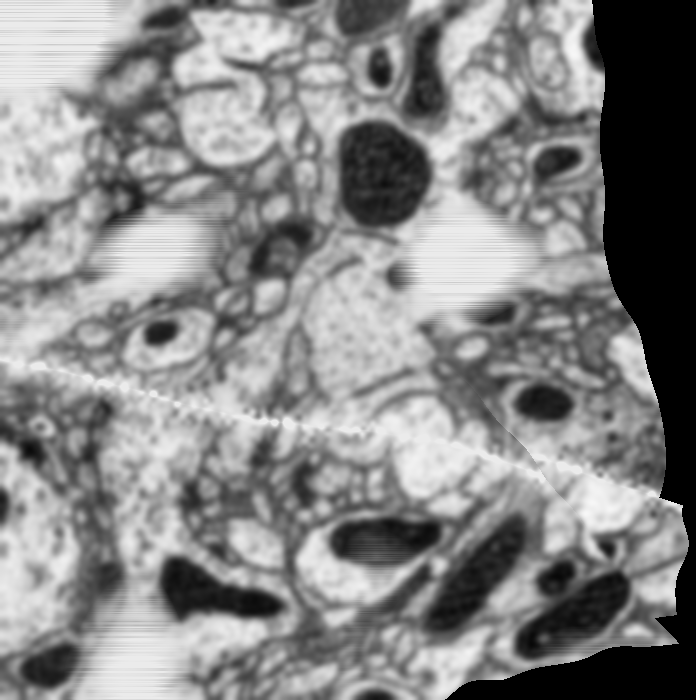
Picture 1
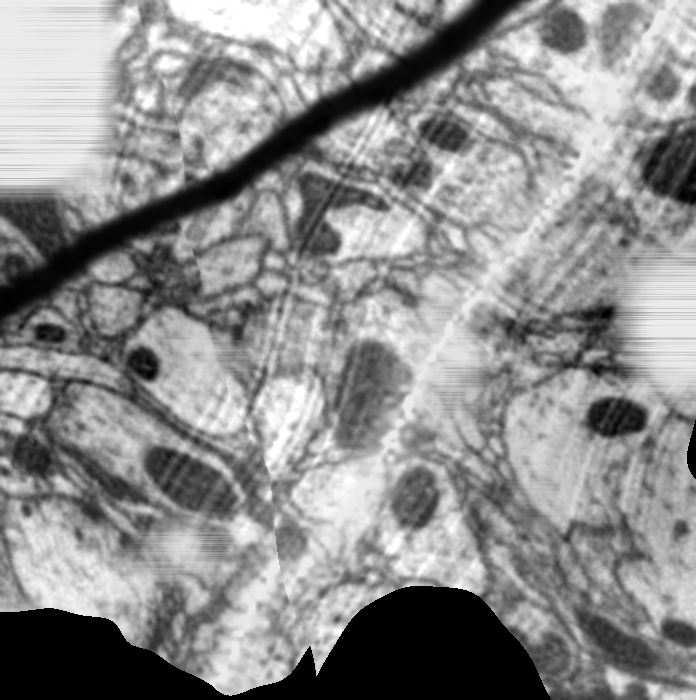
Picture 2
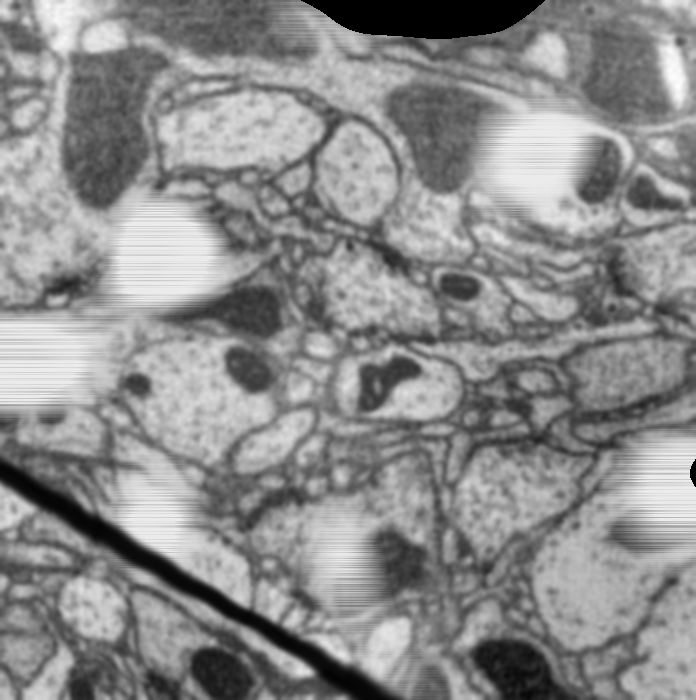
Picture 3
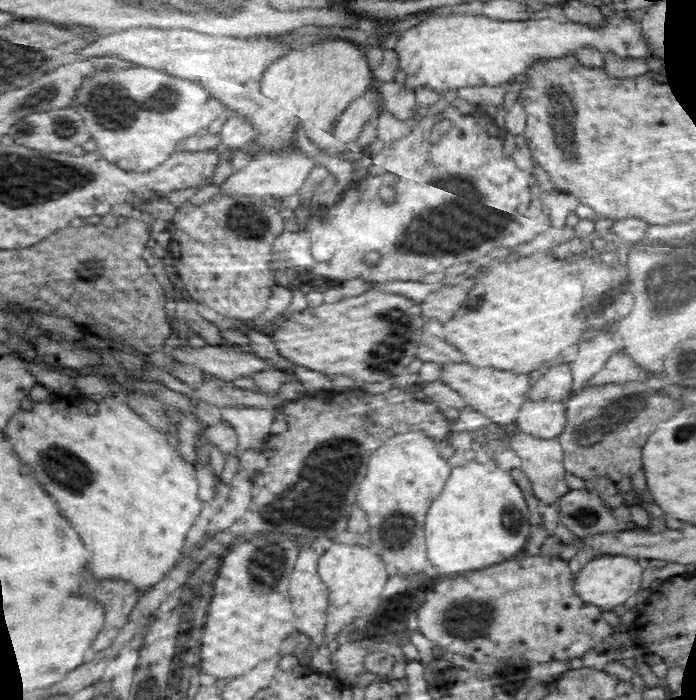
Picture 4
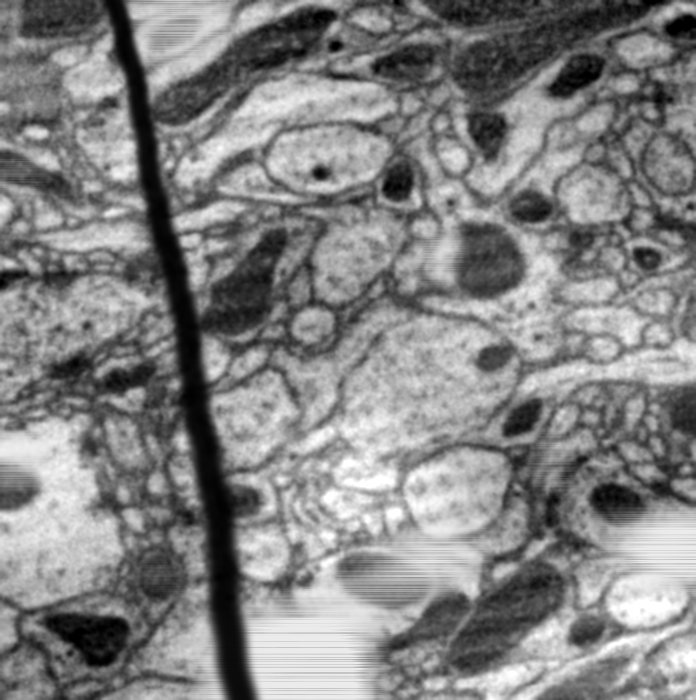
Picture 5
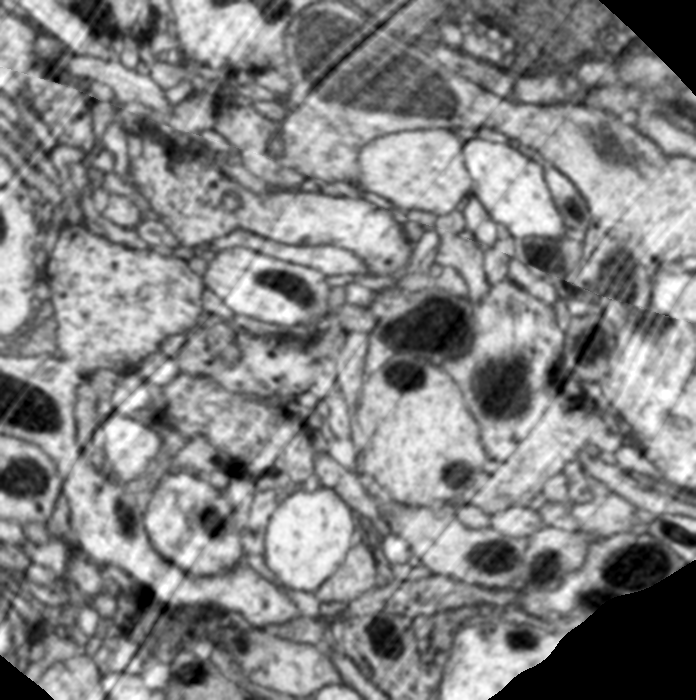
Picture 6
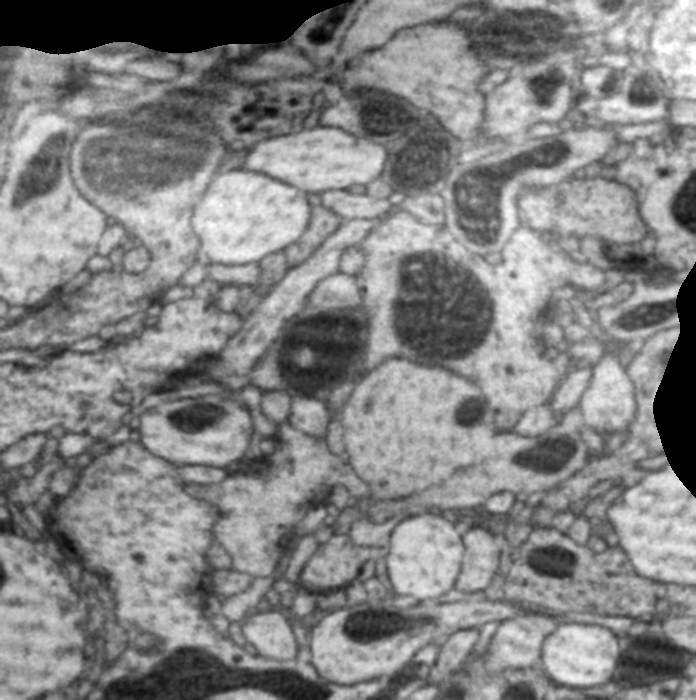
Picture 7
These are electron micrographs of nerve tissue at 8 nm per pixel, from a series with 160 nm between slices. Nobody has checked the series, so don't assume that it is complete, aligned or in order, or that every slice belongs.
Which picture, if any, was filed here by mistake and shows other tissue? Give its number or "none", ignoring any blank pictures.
none

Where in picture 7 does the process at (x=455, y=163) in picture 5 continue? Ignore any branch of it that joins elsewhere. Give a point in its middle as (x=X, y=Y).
(x=350, y=206)

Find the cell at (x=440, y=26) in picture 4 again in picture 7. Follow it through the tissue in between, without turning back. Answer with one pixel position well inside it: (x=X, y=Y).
(x=323, y=159)

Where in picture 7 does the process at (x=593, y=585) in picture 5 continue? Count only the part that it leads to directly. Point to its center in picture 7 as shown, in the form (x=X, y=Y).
(x=516, y=642)

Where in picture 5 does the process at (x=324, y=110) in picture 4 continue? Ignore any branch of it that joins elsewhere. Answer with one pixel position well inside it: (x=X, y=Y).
(x=322, y=160)

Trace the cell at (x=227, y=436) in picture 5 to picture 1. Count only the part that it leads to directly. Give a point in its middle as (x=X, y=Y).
(x=374, y=175)

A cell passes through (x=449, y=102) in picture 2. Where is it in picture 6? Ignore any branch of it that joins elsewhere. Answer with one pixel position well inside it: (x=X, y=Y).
(x=129, y=86)

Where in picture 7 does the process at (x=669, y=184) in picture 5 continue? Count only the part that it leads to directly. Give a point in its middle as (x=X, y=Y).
(x=604, y=208)

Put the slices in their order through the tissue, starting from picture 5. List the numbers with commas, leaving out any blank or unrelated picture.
5, 1, 7, 6, 3, 2, 4

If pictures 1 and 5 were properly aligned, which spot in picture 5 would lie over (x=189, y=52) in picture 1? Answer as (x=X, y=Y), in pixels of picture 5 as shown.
(x=289, y=79)

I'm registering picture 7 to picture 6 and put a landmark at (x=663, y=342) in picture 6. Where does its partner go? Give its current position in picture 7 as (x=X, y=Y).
(x=517, y=152)

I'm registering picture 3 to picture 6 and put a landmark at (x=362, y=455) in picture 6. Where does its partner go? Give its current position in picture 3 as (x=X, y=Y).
(x=224, y=480)

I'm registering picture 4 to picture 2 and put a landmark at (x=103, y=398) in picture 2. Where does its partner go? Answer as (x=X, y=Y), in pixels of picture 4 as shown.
(x=543, y=574)

